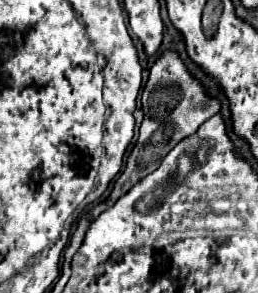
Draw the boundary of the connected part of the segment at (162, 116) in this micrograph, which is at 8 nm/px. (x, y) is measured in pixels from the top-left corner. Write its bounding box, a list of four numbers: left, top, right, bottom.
[65,51,221,263]

